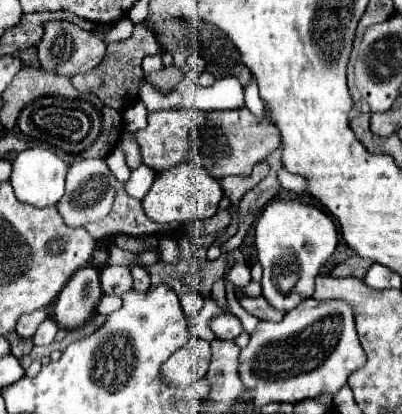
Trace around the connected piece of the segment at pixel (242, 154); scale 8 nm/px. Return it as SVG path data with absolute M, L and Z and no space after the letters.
M247 107L235 109L235 111L197 111L197 109L169 109L169 111L157 111L149 115L149 123L143 131L135 133L143 163L151 167L153 171L169 169L177 163L195 163L207 169L207 173L215 179L223 179L227 175L251 175L253 167L267 159L269 153L273 153L277 147L281 147L281 135L275 127L269 109L265 107L265 117L257 119Z

